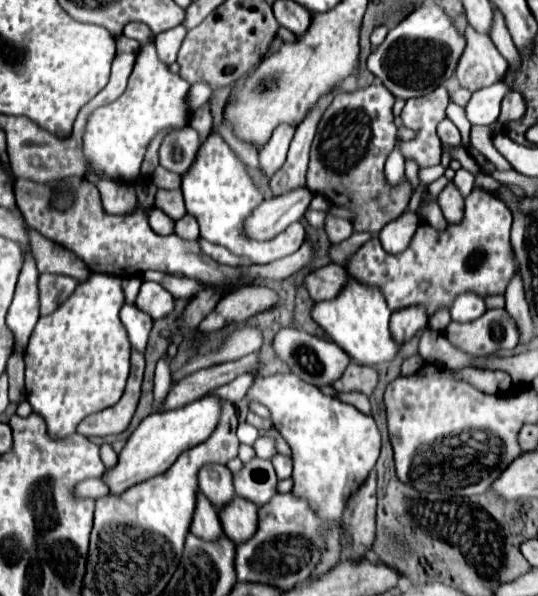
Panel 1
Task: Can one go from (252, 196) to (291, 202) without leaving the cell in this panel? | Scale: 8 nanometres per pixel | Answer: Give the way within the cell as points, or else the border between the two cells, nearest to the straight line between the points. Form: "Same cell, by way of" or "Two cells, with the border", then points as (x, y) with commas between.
Two cells, with the border (264, 200), (260, 206), (255, 208), (255, 211), (244, 223), (247, 234), (252, 239), (258, 241), (270, 240), (283, 232), (287, 226), (301, 221)

